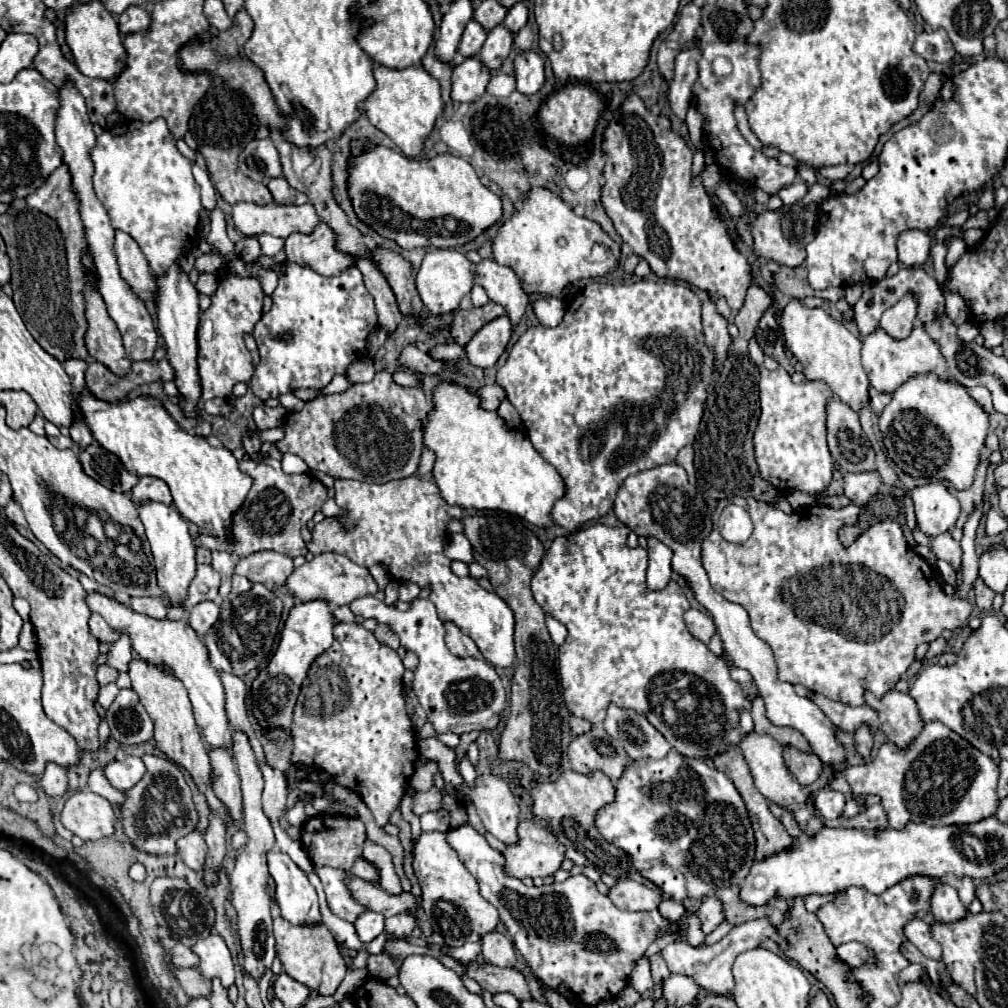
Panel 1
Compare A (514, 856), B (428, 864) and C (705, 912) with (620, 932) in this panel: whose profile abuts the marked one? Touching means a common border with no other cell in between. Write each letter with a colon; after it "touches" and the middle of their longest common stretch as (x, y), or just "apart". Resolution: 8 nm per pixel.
A: touches (509, 874)
B: touches (472, 875)
C: apart

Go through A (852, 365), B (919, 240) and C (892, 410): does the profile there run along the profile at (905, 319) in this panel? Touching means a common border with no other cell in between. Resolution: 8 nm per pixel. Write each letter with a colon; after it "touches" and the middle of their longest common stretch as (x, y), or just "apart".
A: apart
B: apart
C: apart

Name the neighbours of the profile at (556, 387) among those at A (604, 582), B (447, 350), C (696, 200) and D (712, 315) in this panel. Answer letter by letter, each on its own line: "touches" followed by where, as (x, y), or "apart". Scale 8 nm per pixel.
A: touches (581, 527)
B: apart
C: touches (675, 279)
D: touches (705, 337)

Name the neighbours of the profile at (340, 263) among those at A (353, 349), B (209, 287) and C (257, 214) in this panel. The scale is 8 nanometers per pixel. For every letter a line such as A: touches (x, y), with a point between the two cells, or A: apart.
A: touches (317, 271)
B: apart
C: touches (302, 232)

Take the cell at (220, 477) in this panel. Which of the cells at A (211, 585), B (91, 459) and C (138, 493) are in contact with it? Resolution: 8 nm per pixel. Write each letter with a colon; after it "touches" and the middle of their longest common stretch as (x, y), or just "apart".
A: apart
B: touches (116, 457)
C: touches (164, 481)

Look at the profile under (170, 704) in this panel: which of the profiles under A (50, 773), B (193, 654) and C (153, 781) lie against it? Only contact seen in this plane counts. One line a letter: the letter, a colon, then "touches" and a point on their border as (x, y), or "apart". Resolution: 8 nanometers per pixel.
A: apart
B: touches (187, 696)
C: touches (172, 761)

